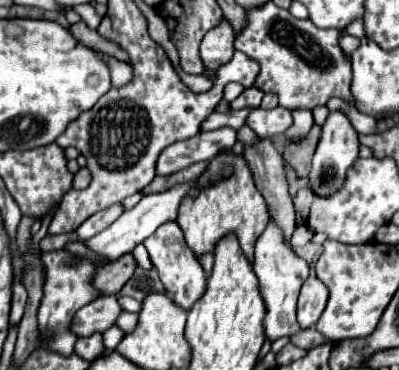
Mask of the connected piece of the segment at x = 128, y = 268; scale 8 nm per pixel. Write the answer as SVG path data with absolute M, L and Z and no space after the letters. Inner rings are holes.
M125 253L123 257L97 267L99 273L95 275L93 285L103 295L117 295L121 291L121 287L131 279L135 269L137 269L137 261L135 261L133 253Z

